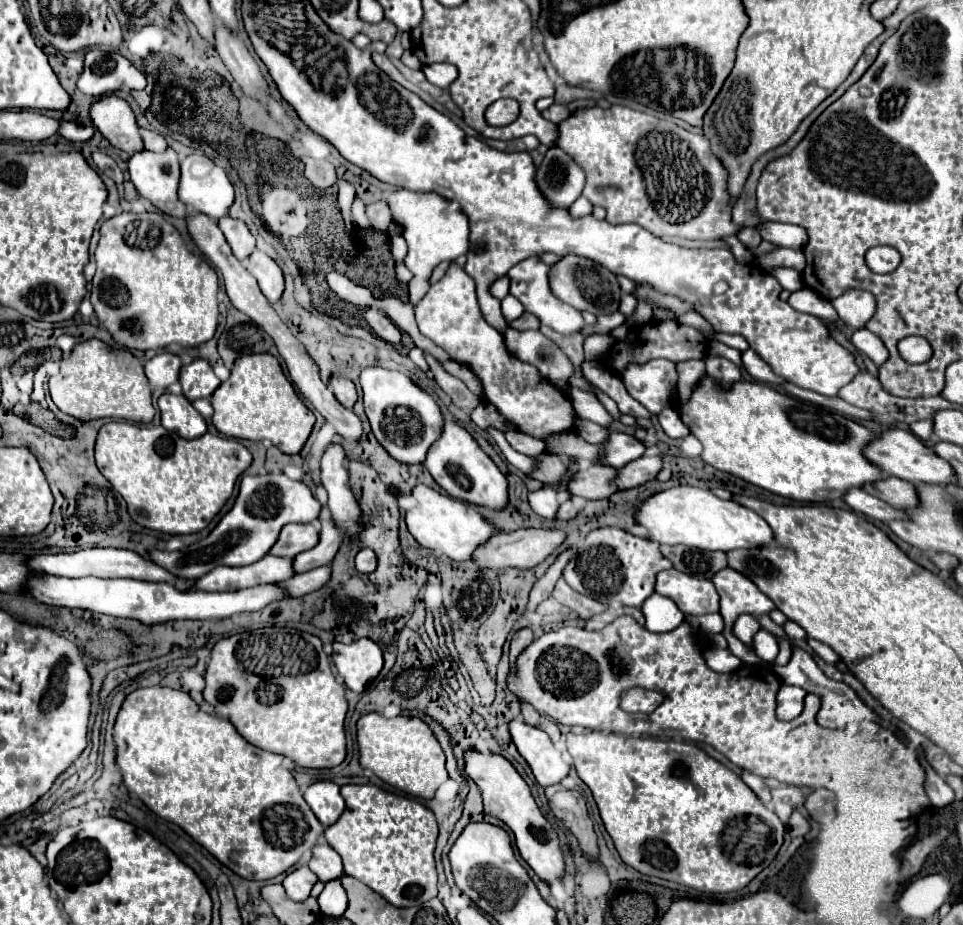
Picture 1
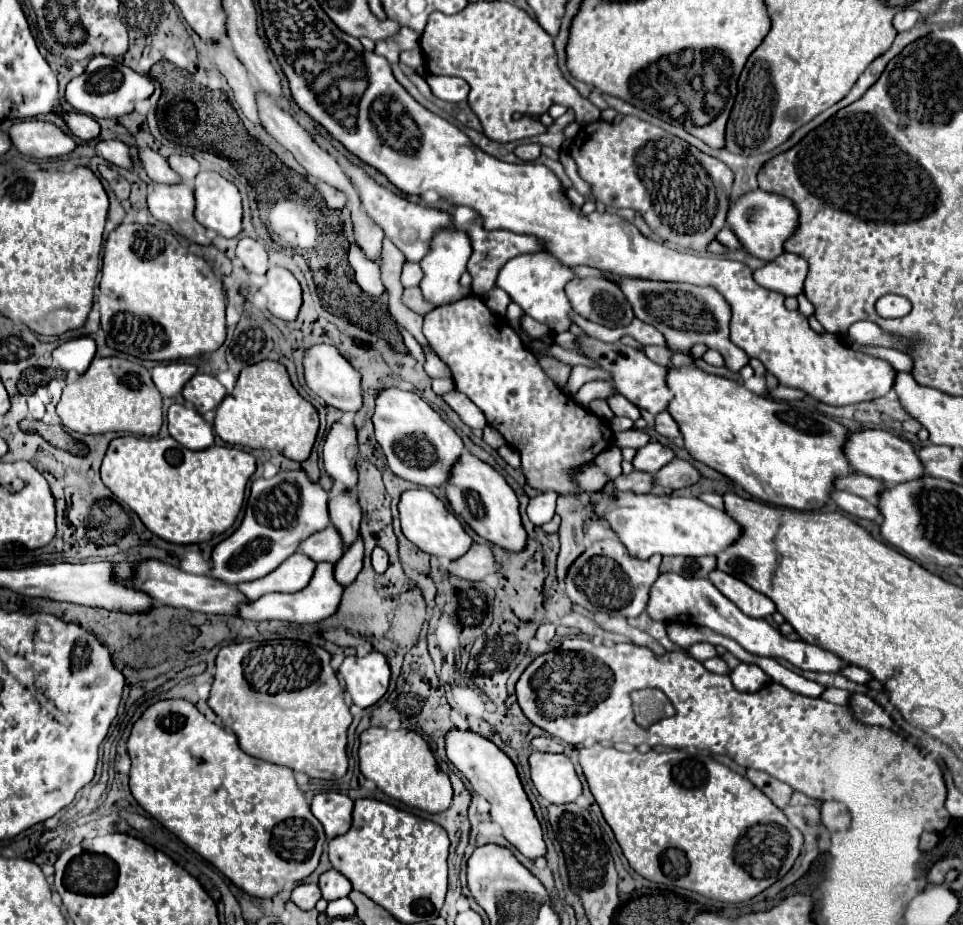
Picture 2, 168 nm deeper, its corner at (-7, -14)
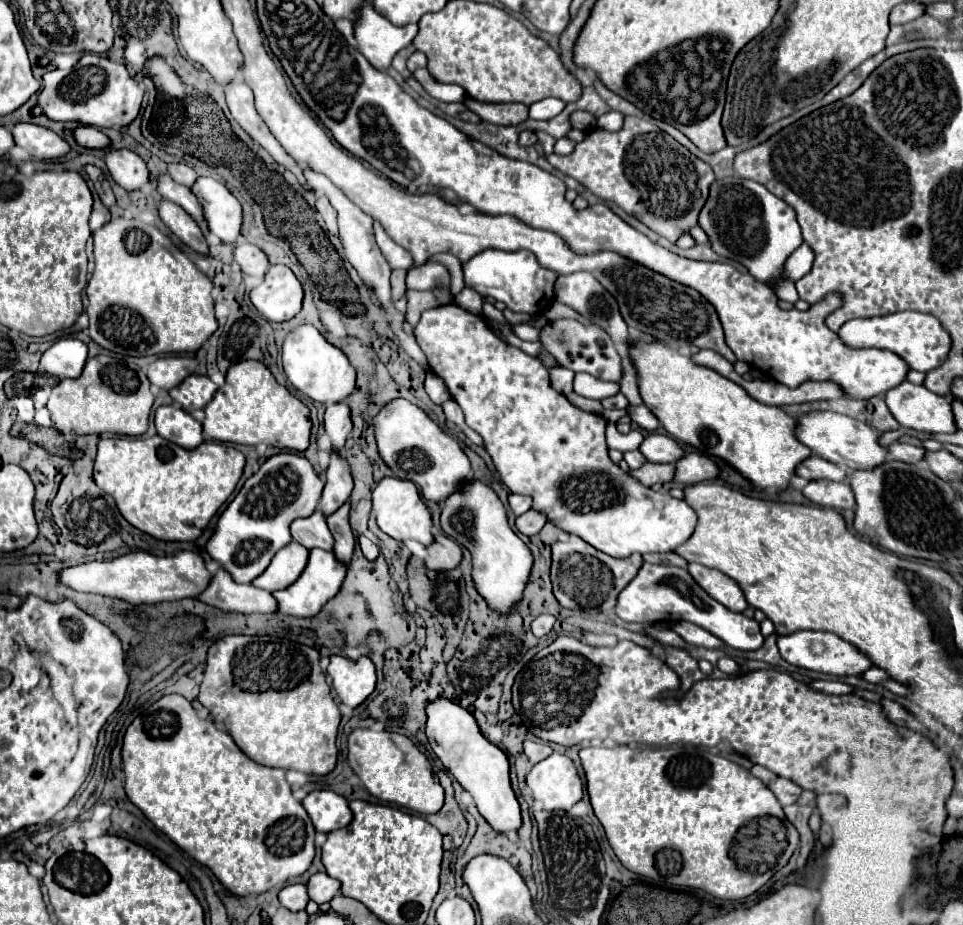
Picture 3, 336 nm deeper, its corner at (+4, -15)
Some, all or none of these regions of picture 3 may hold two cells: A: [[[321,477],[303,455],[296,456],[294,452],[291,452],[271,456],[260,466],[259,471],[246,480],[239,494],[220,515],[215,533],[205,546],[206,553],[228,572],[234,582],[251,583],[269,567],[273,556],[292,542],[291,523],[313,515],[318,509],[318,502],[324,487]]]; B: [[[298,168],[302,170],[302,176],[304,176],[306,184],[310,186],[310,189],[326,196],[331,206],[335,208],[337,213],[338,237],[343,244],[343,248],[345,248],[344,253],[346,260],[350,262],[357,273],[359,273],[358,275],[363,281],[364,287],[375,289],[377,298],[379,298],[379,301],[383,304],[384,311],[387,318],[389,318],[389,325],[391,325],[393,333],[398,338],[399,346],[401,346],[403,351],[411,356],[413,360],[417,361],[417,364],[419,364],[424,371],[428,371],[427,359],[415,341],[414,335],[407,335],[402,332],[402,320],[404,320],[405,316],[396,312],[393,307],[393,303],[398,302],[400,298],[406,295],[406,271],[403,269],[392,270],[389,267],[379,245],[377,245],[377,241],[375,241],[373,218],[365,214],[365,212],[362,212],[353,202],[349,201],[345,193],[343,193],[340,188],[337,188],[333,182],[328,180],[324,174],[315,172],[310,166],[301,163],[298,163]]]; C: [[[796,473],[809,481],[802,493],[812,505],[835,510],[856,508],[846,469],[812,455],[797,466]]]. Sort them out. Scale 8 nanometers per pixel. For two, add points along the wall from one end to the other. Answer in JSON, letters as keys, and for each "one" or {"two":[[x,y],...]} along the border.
{"A":"one","B":{"two":[[392,270],[389,276],[389,298],[392,303]]},"C":{"two":[[809,482],[828,479],[847,483]]}}

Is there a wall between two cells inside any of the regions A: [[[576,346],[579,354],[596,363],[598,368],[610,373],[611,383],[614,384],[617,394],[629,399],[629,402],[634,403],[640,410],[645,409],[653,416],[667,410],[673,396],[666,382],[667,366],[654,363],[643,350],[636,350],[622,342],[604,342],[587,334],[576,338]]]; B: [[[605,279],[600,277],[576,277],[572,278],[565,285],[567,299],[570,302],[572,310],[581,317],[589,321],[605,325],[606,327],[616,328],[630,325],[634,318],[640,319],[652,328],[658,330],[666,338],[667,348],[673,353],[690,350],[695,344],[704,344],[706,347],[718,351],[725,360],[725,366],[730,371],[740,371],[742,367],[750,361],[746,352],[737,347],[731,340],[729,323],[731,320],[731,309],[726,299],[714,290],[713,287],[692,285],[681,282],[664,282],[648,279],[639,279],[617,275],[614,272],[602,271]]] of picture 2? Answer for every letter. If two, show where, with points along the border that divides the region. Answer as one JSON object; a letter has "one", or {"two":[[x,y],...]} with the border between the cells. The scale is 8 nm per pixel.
{"A":"one","B":{"two":[[605,279],[612,281],[621,290],[630,303],[635,317]]}}

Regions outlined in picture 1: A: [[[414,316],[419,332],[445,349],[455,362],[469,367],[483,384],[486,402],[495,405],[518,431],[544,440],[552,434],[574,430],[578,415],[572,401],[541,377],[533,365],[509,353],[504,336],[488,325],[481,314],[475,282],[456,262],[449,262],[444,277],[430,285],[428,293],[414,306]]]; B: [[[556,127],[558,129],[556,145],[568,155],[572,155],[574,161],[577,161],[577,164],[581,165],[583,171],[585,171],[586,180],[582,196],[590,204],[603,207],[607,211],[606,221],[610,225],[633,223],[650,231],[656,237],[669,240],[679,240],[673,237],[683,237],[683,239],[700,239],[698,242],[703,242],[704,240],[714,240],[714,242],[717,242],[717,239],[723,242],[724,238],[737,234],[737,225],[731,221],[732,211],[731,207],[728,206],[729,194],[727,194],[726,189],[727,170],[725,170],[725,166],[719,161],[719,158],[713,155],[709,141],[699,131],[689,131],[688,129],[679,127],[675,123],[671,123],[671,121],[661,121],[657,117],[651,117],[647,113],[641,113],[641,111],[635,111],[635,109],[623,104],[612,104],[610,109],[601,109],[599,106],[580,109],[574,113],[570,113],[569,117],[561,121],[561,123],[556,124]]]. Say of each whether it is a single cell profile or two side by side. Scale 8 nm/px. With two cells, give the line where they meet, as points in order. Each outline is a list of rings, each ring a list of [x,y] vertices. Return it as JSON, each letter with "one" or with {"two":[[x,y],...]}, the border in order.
{"A":"one","B":"one"}

